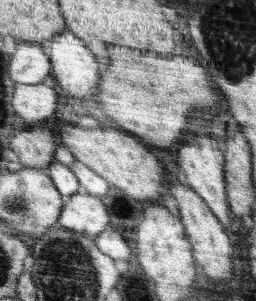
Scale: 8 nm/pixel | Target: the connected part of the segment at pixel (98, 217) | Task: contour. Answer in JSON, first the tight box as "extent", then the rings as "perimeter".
{"extent":[60,190,110,239],"perimeter":[[[80,190],[66,199],[66,202],[67,205],[60,214],[60,227],[82,231],[90,239],[94,239],[110,223],[110,215],[104,203],[94,195]]]}

